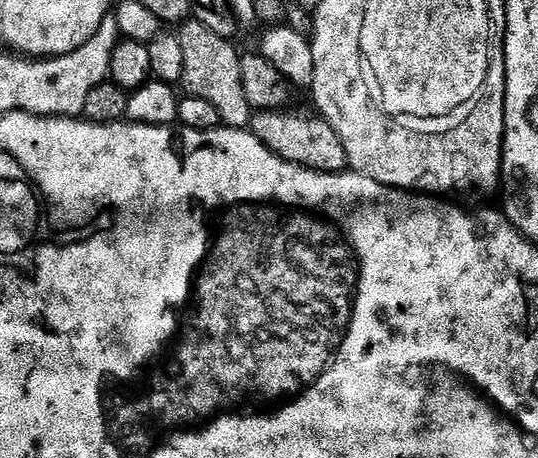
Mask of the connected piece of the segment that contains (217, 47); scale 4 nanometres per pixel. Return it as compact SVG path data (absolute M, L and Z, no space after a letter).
M186 21L177 28L177 46L182 46L182 79L186 82L186 91L192 95L200 95L216 105L216 113L220 113L222 123L228 127L249 128L252 108L245 96L244 81L241 80L242 55L222 35L217 35L206 23L190 23Z

